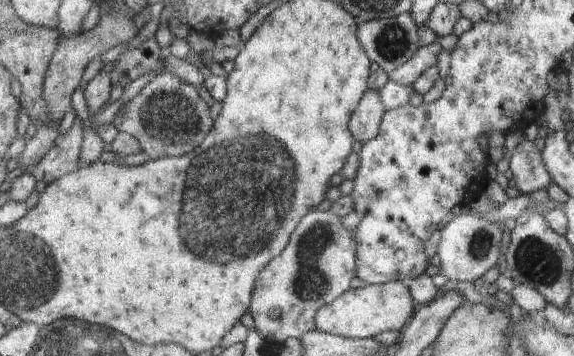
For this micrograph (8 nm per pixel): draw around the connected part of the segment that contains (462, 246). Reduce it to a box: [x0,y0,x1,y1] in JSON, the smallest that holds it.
[437,211,502,282]

